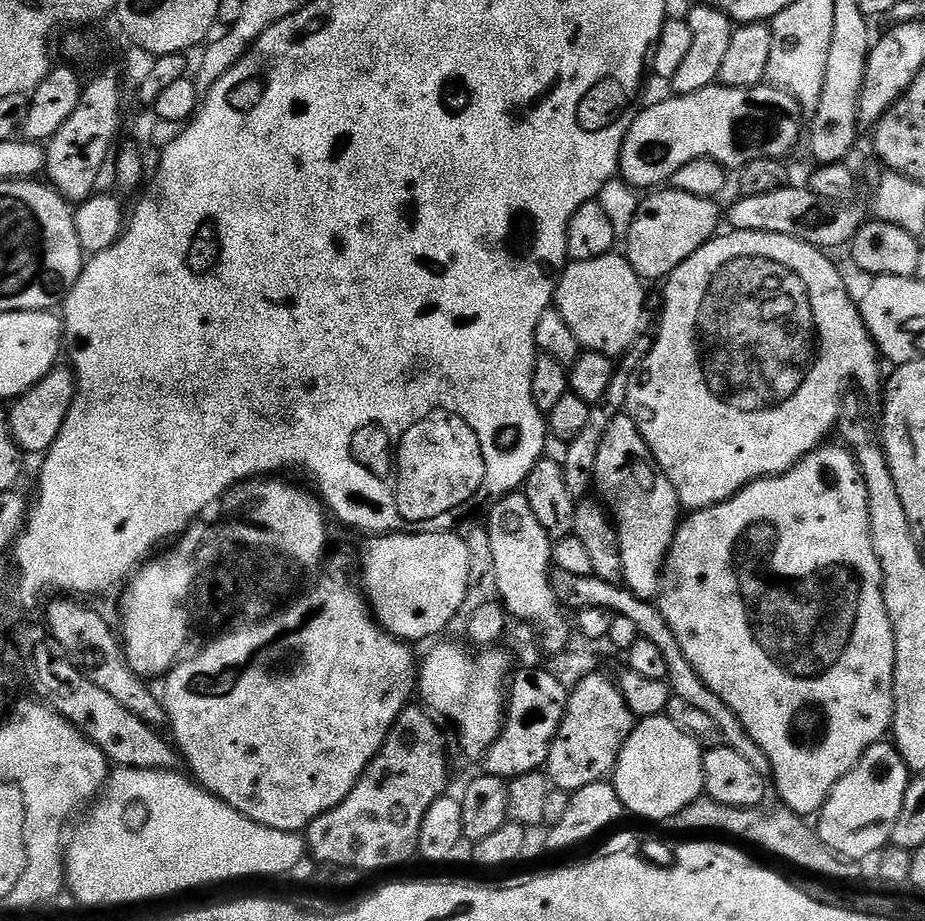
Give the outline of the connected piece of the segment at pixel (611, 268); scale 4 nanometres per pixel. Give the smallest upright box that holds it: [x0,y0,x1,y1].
[555,254,645,358]

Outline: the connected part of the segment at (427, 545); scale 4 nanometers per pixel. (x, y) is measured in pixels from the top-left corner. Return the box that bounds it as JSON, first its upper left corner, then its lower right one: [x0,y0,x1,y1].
[366,530,472,642]

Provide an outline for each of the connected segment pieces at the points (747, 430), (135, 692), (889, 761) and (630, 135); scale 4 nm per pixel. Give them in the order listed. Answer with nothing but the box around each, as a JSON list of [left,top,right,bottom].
[[626,230,882,510],[47,598,166,726],[818,742,909,860],[619,82,802,189]]

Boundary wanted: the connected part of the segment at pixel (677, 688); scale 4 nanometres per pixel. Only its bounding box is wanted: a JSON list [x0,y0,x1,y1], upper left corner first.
[550,567,771,778]

